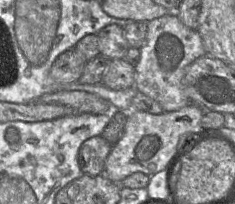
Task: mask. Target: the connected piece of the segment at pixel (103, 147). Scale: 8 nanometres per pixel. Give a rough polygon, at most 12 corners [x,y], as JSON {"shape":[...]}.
{"shape":[[102,136],[84,141],[81,171],[102,175],[112,145]]}

